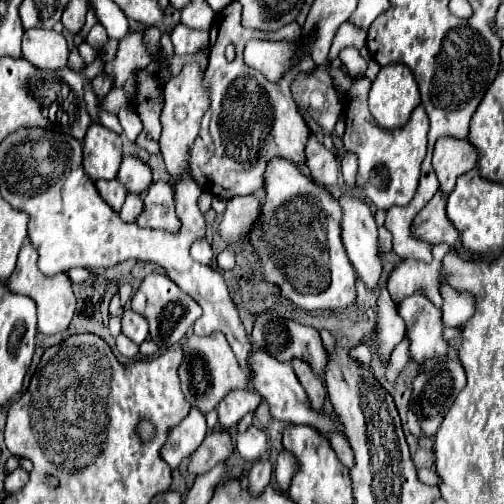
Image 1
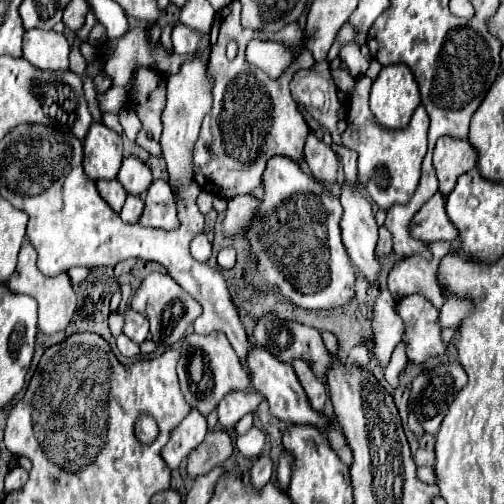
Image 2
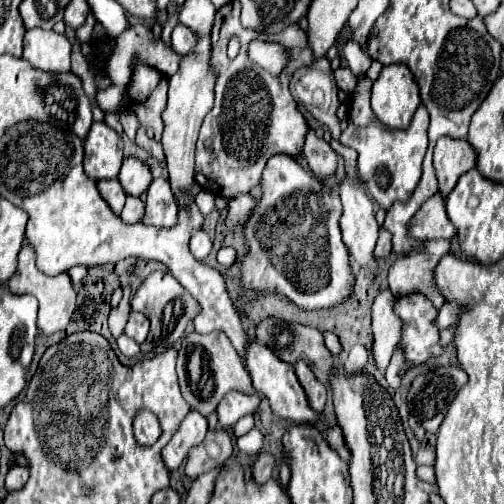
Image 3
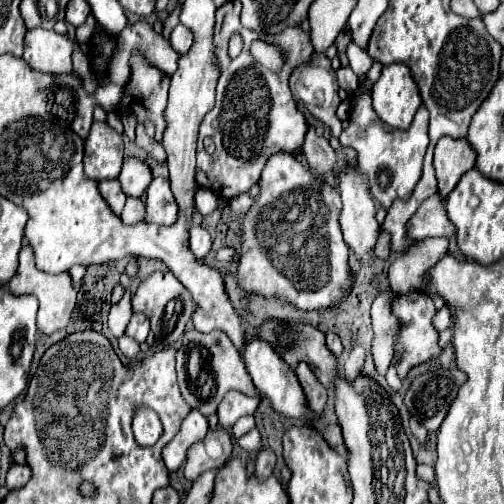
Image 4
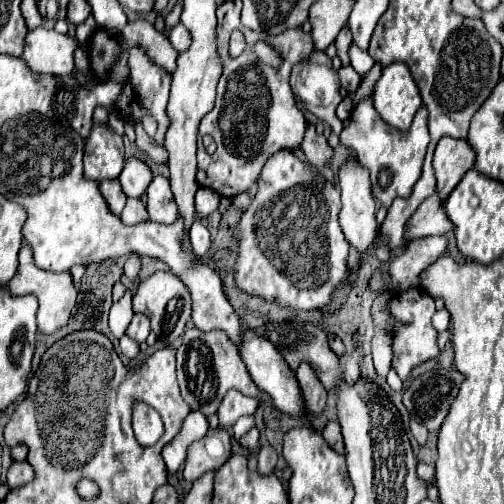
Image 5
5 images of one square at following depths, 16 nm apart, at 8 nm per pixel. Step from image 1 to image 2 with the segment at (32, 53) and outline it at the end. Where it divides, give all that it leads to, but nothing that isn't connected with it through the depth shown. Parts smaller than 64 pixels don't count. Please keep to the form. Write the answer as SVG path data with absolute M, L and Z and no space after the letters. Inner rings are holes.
M32 28L24 34L24 58L40 70L68 70L70 44L64 34Z

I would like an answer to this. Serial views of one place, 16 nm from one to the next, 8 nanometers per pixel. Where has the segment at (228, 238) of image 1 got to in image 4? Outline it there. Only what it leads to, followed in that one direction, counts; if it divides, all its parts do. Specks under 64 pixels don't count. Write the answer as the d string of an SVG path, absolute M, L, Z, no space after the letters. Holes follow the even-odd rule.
M238 194L236 198L230 200L230 208L232 208L232 212L234 212L240 220L242 220L242 216L244 216L244 212L248 212L250 206L252 206L250 194Z

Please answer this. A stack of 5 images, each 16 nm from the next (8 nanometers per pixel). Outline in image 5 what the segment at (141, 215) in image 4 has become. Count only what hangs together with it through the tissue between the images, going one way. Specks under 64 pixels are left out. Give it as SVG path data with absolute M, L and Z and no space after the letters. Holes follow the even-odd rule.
M128 198L126 202L126 208L124 212L120 214L120 220L124 224L138 224L138 222L144 222L148 218L148 212L146 212L146 206L142 200L138 198Z

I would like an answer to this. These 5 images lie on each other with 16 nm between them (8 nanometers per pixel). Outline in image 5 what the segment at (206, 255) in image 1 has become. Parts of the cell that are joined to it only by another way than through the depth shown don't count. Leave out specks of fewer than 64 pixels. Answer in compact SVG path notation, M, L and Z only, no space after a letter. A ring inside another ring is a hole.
M196 220L190 228L190 240L192 240L192 246L194 246L194 252L198 256L204 256L210 248L210 232L206 230L204 222L202 220Z

